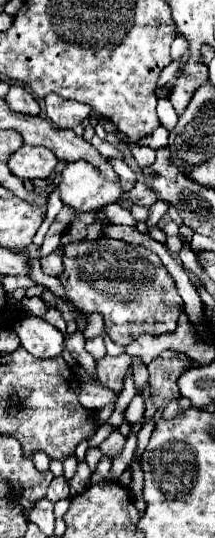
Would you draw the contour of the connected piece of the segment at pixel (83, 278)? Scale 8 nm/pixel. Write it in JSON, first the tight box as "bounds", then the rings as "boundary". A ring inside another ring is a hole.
{"bounds":[59,237,183,345],"boundary":[[[109,237],[67,243],[67,249],[63,249],[63,273],[59,275],[59,281],[69,301],[81,311],[103,313],[105,331],[117,345],[129,345],[143,333],[173,333],[177,327],[183,301],[157,253],[145,247]],[[81,245],[89,247],[89,253],[95,259],[93,263],[87,263],[87,249],[81,249]],[[123,321],[127,321],[127,329],[123,329]]]}

